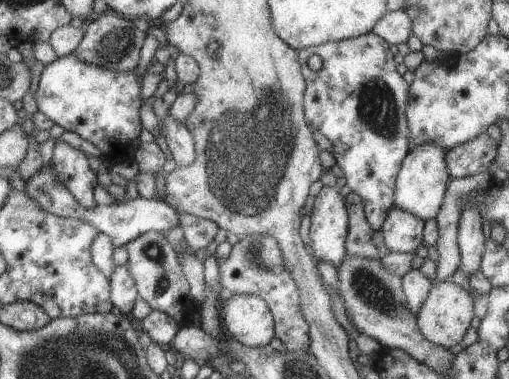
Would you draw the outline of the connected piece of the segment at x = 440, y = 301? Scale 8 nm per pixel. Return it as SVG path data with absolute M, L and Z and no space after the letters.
M447 279L432 284L428 296L416 315L416 324L426 340L439 347L449 349L449 347L457 345L463 339L465 331L470 327L469 322L473 319L473 316L473 302L468 291Z

